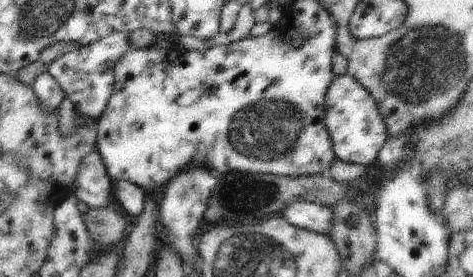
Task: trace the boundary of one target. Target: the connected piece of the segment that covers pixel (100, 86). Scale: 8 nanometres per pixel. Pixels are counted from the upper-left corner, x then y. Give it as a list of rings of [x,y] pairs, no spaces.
[[[113,31],[91,44],[67,52],[51,62],[49,74],[57,80],[66,97],[73,102],[75,112],[81,117],[88,117],[97,122],[105,112],[114,85],[114,66],[129,46],[131,46],[129,34],[125,31]]]

